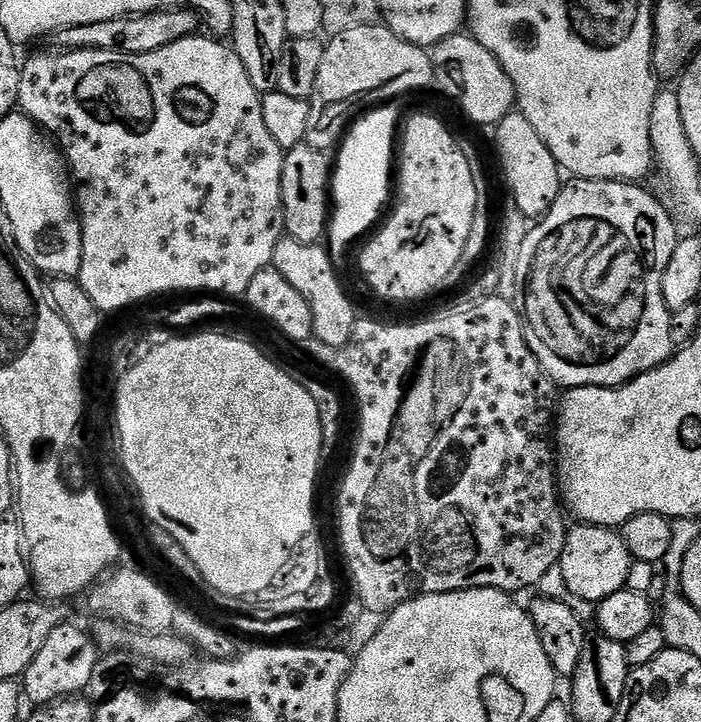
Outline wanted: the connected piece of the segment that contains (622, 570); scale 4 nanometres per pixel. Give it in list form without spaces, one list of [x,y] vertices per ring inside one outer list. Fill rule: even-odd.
[[[580,522],[575,526],[569,527],[568,536],[564,539],[564,549],[560,555],[558,566],[562,570],[562,578],[566,578],[566,586],[570,590],[570,594],[574,594],[578,598],[593,602],[610,598],[610,594],[619,592],[621,588],[627,585],[630,566],[633,561],[632,556],[628,552],[628,547],[624,544],[624,537],[619,531],[601,528],[599,524]]]

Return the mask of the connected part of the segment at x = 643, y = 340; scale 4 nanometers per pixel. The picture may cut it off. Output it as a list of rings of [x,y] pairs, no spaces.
[[[573,179],[571,182],[565,183],[560,189],[558,198],[550,206],[550,210],[539,221],[537,226],[529,227],[528,237],[522,243],[521,254],[518,257],[517,264],[517,294],[520,299],[515,301],[517,312],[522,314],[522,323],[524,326],[524,337],[530,346],[530,350],[534,350],[534,358],[538,358],[538,362],[542,366],[545,374],[551,378],[554,383],[561,389],[567,390],[570,388],[618,388],[622,384],[628,384],[634,378],[638,378],[642,374],[646,374],[650,370],[654,370],[658,366],[662,366],[674,354],[674,345],[670,338],[670,322],[672,321],[672,311],[666,306],[666,298],[662,298],[662,278],[666,274],[666,266],[670,266],[670,258],[674,254],[678,243],[678,225],[672,220],[672,215],[666,211],[663,203],[659,199],[656,200],[650,193],[636,182],[625,182],[623,180],[578,180]]]

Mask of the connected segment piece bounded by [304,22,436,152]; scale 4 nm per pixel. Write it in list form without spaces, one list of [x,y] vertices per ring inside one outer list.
[[[383,23],[342,30],[342,34],[331,37],[324,45],[318,82],[314,82],[314,94],[308,101],[310,119],[306,121],[304,143],[319,152],[335,149],[361,114],[389,103],[396,98],[392,96],[404,96],[415,88],[431,89],[435,78],[431,55],[406,42]]]

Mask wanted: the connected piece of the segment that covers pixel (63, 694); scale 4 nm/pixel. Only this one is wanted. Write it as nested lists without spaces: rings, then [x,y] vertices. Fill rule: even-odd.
[[[65,622],[52,631],[50,638],[42,642],[42,650],[30,662],[22,677],[22,696],[32,706],[47,706],[60,700],[76,698],[87,689],[94,674],[94,666],[102,658],[96,653],[96,644],[76,624]]]

